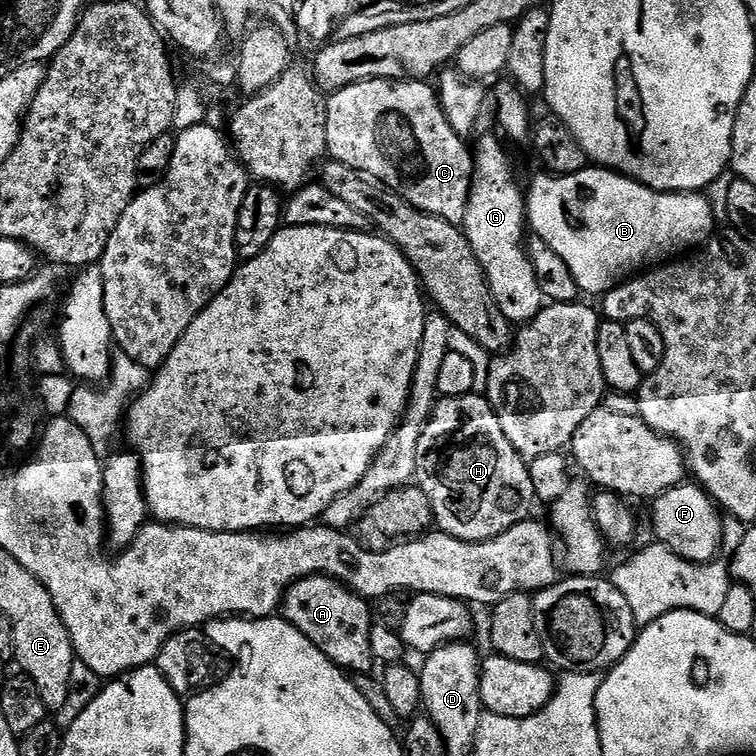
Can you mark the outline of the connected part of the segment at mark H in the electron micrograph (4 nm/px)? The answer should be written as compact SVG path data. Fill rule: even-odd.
M483 395L440 396L436 403L432 405L430 418L425 422L422 434L418 438L418 458L416 459L416 474L414 480L419 488L426 494L426 498L430 498L435 527L439 529L439 531L446 533L447 536L453 536L466 542L482 542L483 540L494 538L506 530L510 530L510 526L527 520L533 515L532 502L534 503L537 497L534 492L534 485L530 480L529 461L520 456L518 450L514 450L514 446L510 446L510 438L500 435L501 430L502 422L497 418L491 402ZM428 443L436 444L436 452L431 452L431 450L428 449Z

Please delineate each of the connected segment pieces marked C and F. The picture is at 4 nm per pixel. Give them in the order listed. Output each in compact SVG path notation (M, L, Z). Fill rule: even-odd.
M363 80L327 97L327 155L374 174L410 206L463 225L472 193L474 152L450 126L435 87L423 80Z
M685 482L674 486L651 501L650 508L655 539L674 554L698 564L713 561L721 555L724 542L722 512L699 484Z

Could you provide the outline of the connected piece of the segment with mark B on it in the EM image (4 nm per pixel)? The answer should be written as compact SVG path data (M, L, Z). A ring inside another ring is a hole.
M589 166L569 176L540 174L532 185L527 185L526 220L531 231L532 228L536 231L533 232L535 239L546 242L546 246L570 266L570 274L574 274L581 293L589 292L600 298L633 274L647 269L653 261L668 262L683 257L689 250L705 243L713 235L712 227L716 224L712 204L706 197L698 192L655 192L623 172Z

